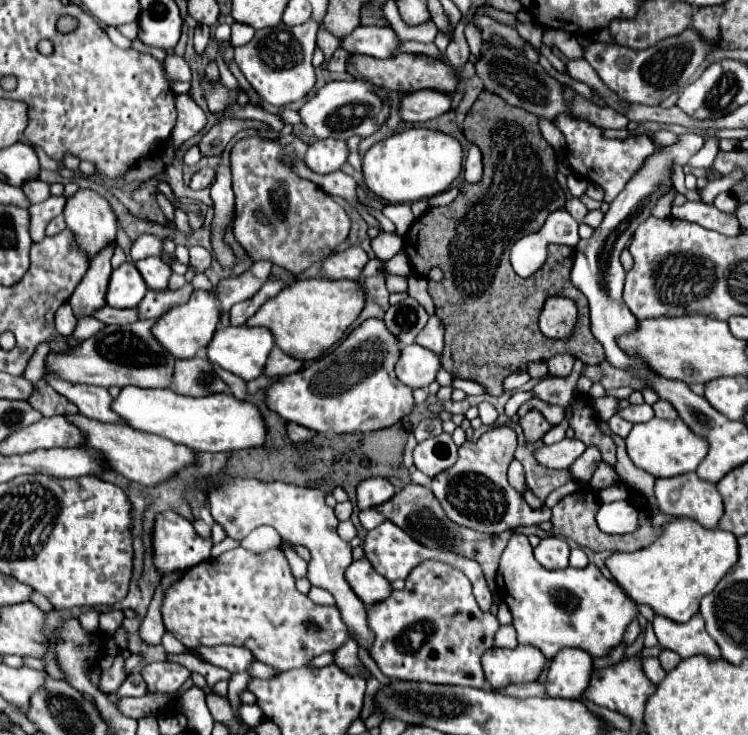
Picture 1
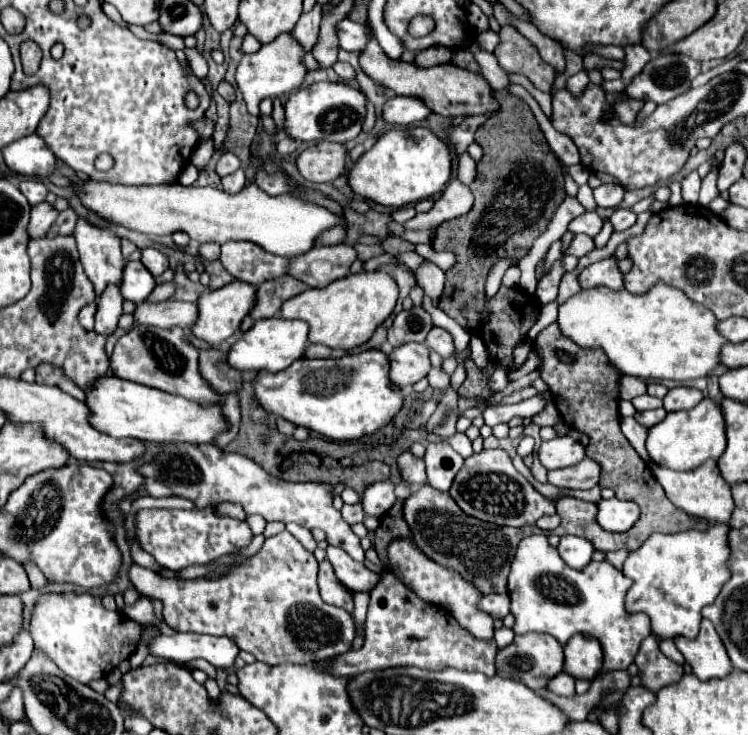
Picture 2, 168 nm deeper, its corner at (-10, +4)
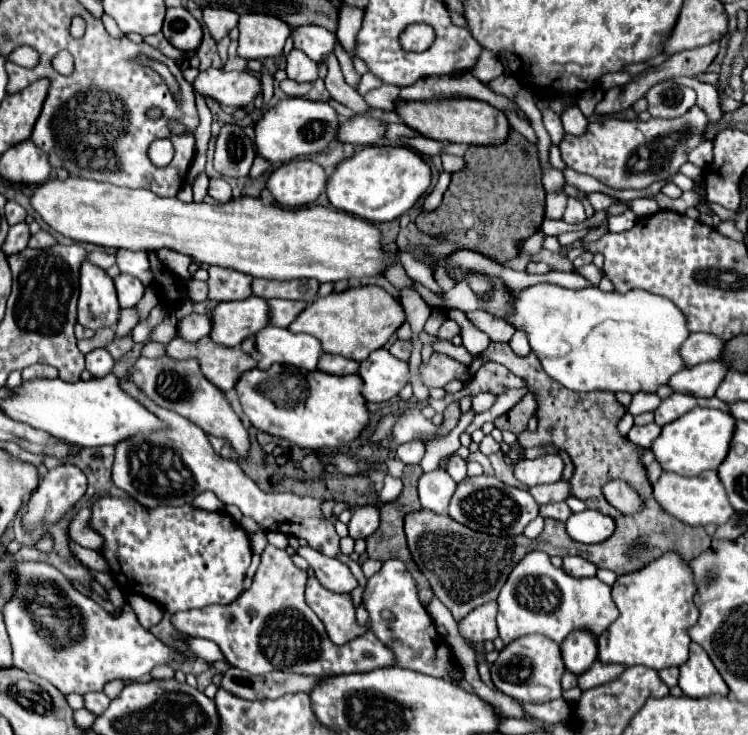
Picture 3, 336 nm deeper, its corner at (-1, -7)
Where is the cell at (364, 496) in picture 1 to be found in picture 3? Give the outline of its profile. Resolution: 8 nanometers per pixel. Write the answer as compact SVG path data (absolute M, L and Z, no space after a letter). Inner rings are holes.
M365 504L353 510L353 518L349 522L349 536L351 538L367 538L379 528L381 516L377 504Z

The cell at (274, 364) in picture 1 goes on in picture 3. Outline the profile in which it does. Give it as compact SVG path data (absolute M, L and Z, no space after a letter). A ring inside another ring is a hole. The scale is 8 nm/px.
M321 354L317 368L329 374L357 374L359 362L353 362L341 356L333 356L333 354Z

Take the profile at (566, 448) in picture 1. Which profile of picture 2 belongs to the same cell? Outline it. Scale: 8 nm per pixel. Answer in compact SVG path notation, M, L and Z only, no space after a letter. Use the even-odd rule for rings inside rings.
M556 437L552 441L546 441L538 449L538 459L540 463L550 471L550 469L562 469L580 463L586 457L584 447L574 441L572 437Z

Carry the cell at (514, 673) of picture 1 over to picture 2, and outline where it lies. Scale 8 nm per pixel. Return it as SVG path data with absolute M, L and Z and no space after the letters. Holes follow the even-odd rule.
M526 633L526 635L518 635L514 637L514 641L500 649L496 655L496 673L500 677L510 677L514 681L522 681L528 689L546 689L546 685L550 683L550 677L556 677L564 667L564 653L562 653L562 645L558 641L554 641L554 637L546 635L546 633Z

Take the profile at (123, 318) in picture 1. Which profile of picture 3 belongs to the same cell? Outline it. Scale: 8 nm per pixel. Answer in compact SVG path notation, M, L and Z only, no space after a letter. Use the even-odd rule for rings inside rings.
M189 314L179 320L175 336L185 342L197 342L199 338L207 336L211 330L211 320L205 314Z

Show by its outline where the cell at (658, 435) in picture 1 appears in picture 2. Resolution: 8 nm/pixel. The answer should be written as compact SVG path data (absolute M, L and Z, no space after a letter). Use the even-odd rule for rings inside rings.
M706 397L688 411L668 413L664 421L648 431L646 449L656 465L674 471L690 471L702 465L706 459L718 459L726 449L726 423L720 401Z

